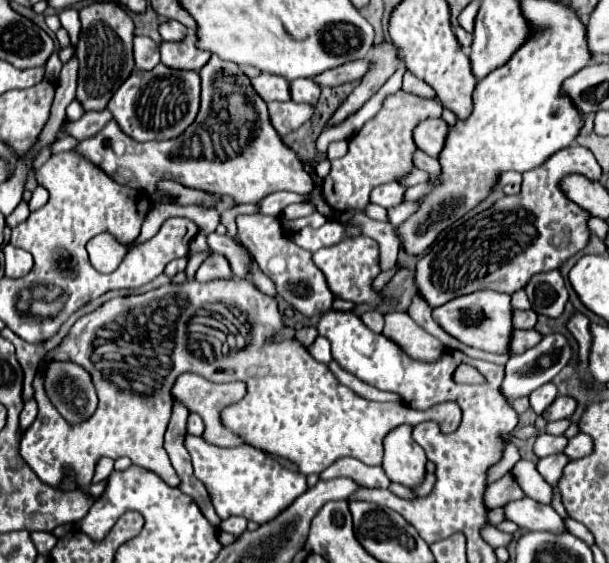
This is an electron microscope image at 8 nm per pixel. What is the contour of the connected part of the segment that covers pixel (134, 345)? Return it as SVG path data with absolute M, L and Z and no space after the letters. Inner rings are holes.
M235 275L227 281L217 279L217 281L209 281L209 283L199 283L195 279L187 279L181 285L169 283L169 285L151 289L141 295L109 299L93 313L79 317L75 321L75 325L69 329L67 337L63 337L63 341L57 345L57 349L47 353L49 361L51 359L59 359L59 361L71 359L89 371L89 375L97 387L97 395L99 395L97 411L93 413L91 419L77 423L77 425L69 425L57 413L57 409L53 409L53 403L49 401L49 397L45 393L41 375L35 375L33 389L35 389L35 401L39 405L39 413L37 413L37 419L31 423L31 427L23 433L19 453L21 453L23 461L33 469L33 473L43 483L55 488L58 488L63 479L65 467L71 467L77 471L77 481L81 481L79 488L89 487L89 483L93 479L93 469L101 457L111 457L111 459L129 457L133 461L133 465L153 471L169 487L177 487L179 479L177 479L177 473L171 467L171 461L163 449L163 435L165 435L165 429L167 429L167 423L171 417L171 407L173 407L173 395L171 395L173 381L185 371L199 373L213 383L245 381L247 395L243 397L241 407L223 409L221 423L227 429L231 429L235 435L243 437L243 441L247 445L295 463L299 467L299 473L303 473L303 475L321 473L333 461L337 461L339 457L345 457L345 455L355 457L355 459L363 461L365 465L381 465L383 437L399 425L417 425L421 421L431 419L431 421L439 423L441 433L451 433L461 423L461 407L453 405L453 401L433 405L433 409L427 409L427 411L417 411L399 401L375 403L375 401L367 401L367 399L355 395L351 389L347 389L333 377L333 373L327 369L325 363L317 363L297 339L281 339L281 341L273 343L271 337L277 335L281 329L283 329L283 319L277 309L277 299L261 293L253 285L251 279L239 279ZM207 303L227 303L227 305L235 305L243 313L249 313L251 341L245 349L229 353L225 357L211 359L211 361L203 355L197 357L189 349L189 339L187 339L189 321Z

